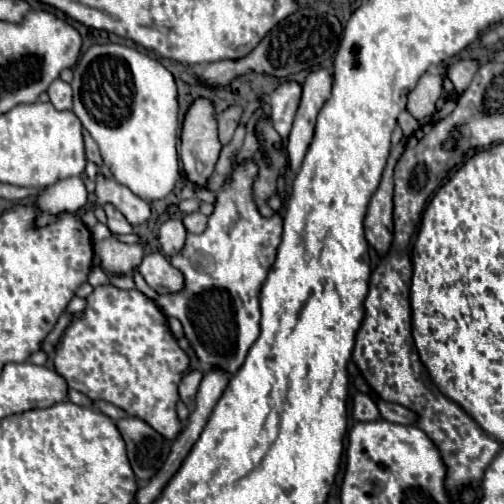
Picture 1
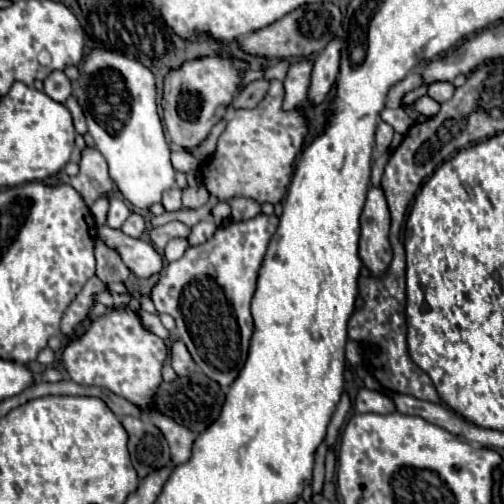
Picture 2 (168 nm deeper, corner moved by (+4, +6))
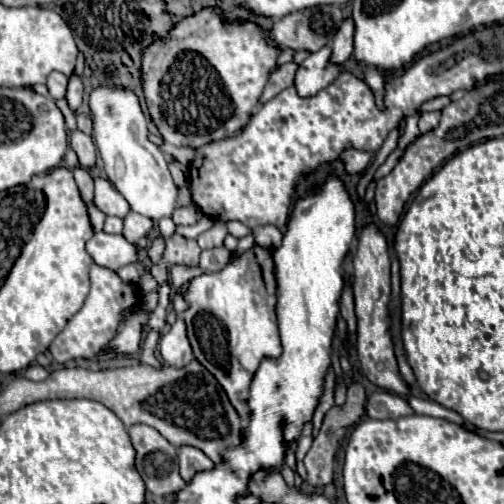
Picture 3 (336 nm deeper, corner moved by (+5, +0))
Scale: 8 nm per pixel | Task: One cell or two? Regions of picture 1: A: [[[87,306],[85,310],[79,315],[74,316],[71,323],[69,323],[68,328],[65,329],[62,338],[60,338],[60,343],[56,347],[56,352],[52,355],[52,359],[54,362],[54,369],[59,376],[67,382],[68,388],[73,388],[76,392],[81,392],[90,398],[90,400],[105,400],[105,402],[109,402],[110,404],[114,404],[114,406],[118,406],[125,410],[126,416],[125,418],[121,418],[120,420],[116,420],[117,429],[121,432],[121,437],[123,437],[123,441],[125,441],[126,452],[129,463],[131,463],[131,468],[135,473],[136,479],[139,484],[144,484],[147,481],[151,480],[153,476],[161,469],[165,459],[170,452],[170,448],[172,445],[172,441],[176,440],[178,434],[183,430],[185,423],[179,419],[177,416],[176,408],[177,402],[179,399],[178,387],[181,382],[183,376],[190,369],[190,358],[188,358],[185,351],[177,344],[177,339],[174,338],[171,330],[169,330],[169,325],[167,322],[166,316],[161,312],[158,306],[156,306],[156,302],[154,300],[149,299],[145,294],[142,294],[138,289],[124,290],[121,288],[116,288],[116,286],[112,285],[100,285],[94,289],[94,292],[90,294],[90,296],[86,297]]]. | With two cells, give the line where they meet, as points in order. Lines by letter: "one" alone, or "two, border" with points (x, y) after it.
A: two, border (128, 415), (133, 415), (146, 421), (171, 441)

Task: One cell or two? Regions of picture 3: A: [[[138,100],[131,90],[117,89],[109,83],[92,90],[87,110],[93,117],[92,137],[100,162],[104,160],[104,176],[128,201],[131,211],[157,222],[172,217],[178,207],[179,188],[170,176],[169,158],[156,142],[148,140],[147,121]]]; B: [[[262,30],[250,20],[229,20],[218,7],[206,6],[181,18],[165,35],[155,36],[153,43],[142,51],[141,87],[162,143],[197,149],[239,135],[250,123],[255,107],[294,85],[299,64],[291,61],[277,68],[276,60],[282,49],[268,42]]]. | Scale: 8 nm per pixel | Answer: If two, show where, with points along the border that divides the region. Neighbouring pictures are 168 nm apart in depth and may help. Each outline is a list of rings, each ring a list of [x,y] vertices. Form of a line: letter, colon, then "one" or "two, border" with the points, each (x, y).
A: one
B: two, border (277, 68), (267, 79), (258, 101), (259, 104)

